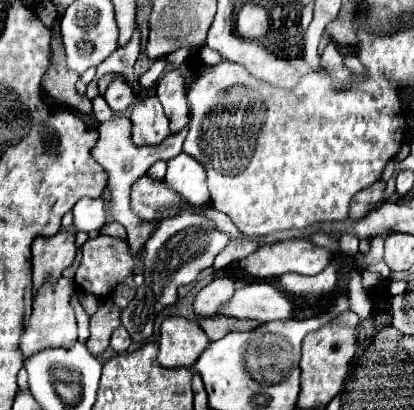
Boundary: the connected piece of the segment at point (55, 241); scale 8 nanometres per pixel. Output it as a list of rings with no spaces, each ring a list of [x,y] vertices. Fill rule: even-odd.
[[[61,228],[57,236],[49,236],[49,238],[37,236],[37,238],[33,240],[33,248],[31,248],[31,250],[33,250],[33,286],[35,286],[33,292],[37,292],[37,288],[39,288],[47,278],[49,278],[51,282],[55,282],[55,280],[61,276],[61,272],[63,272],[67,266],[73,264],[75,252],[77,252],[75,232],[73,232],[73,230],[67,230],[67,228]]]

